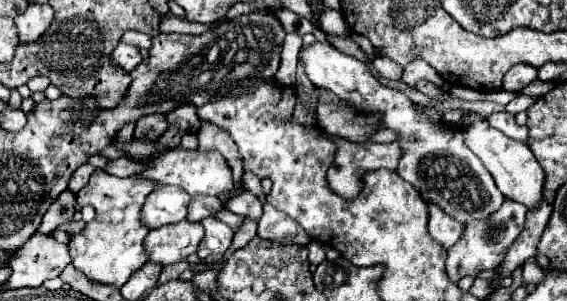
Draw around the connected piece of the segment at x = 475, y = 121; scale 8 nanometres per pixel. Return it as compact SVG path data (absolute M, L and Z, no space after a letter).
M481 115L467 117L463 123L467 123L465 125L465 143L469 143L469 149L483 161L487 171L493 175L499 191L507 199L523 203L527 209L537 207L537 203L541 203L541 191L543 191L543 183L545 183L543 175L545 173L543 173L541 165L537 163L537 159L531 155L529 145L523 141L509 139L501 131L489 127L485 117L481 117Z

